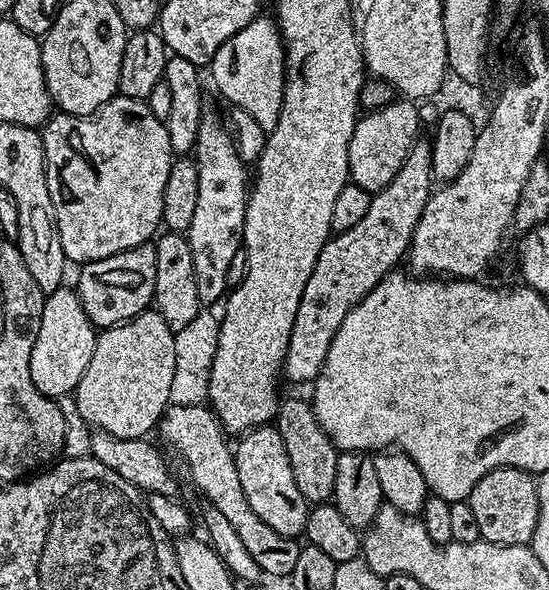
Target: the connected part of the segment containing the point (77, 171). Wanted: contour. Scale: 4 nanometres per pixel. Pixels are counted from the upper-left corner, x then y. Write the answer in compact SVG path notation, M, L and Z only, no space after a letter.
M119 94L91 116L54 114L46 121L41 134L48 194L52 198L54 220L58 223L60 246L64 246L71 265L112 258L112 254L127 252L155 239L162 224L164 186L176 155L169 145L164 121L152 114L147 101Z

